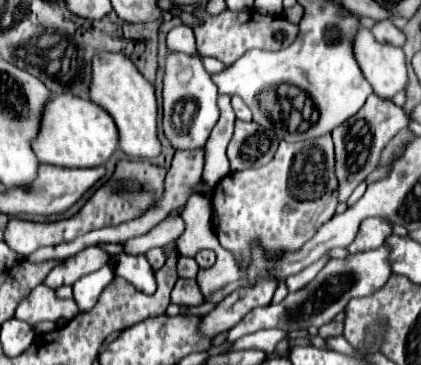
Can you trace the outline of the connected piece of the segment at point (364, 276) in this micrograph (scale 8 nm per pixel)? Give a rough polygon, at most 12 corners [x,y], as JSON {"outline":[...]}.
{"outline":[[391,247],[331,259],[279,305],[255,307],[227,331],[329,323],[391,275]]}

